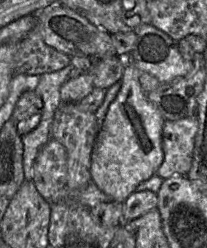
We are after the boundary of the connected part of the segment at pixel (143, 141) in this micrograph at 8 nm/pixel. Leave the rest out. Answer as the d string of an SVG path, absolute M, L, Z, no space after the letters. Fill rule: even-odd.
M131 62L125 64L121 89L100 124L91 155L92 181L104 194L121 203L140 183L156 175L164 159L162 130L165 119L142 89L141 73Z

